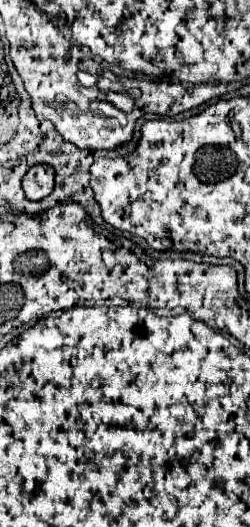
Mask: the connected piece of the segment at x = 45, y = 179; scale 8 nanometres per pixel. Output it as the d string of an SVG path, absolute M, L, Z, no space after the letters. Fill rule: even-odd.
M34 165L22 179L26 199L40 201L54 189L54 169L50 165Z

